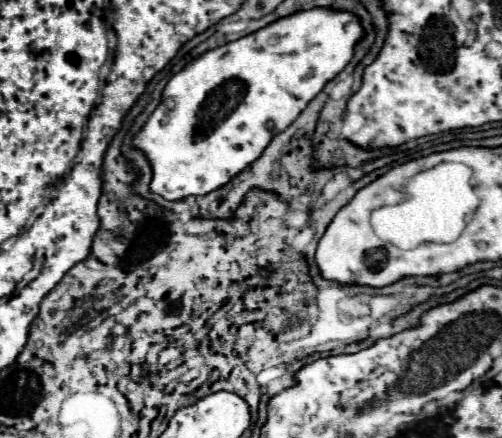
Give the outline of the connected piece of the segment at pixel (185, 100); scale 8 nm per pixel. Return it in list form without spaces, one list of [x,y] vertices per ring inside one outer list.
[[[316,7],[276,19],[254,33],[206,51],[196,61],[188,63],[170,79],[162,93],[162,103],[132,141],[152,163],[154,177],[150,189],[166,199],[182,199],[186,195],[204,195],[226,185],[246,165],[258,159],[274,133],[286,129],[322,87],[350,63],[354,47],[362,37],[364,27],[354,13]]]

